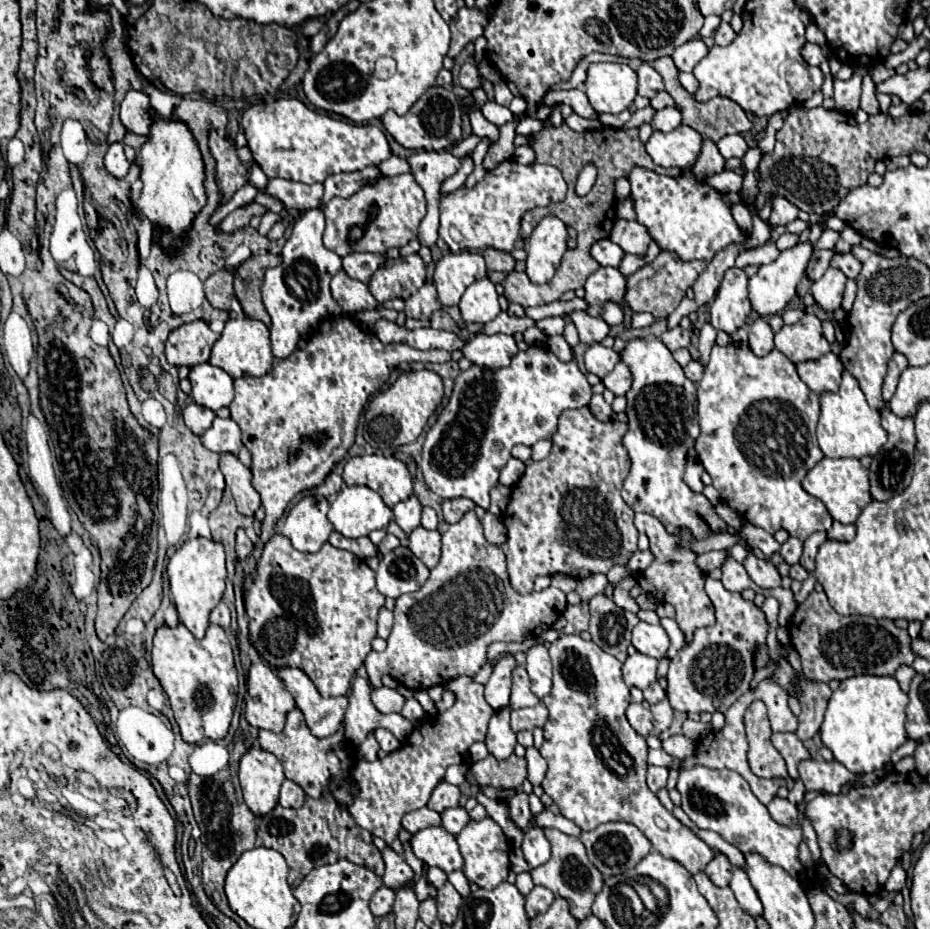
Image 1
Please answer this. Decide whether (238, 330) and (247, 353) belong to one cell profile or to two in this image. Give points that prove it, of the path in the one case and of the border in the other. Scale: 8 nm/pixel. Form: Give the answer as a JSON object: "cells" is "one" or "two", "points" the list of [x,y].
{"cells":"one","points":[[237,342]]}

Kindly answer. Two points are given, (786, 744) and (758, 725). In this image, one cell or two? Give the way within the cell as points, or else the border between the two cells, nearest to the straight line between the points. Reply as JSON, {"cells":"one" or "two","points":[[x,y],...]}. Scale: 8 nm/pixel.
{"cells":"two","points":[[773,734],[771,736],[772,745],[774,745],[774,747],[782,754],[782,757],[784,757],[787,767]]}

